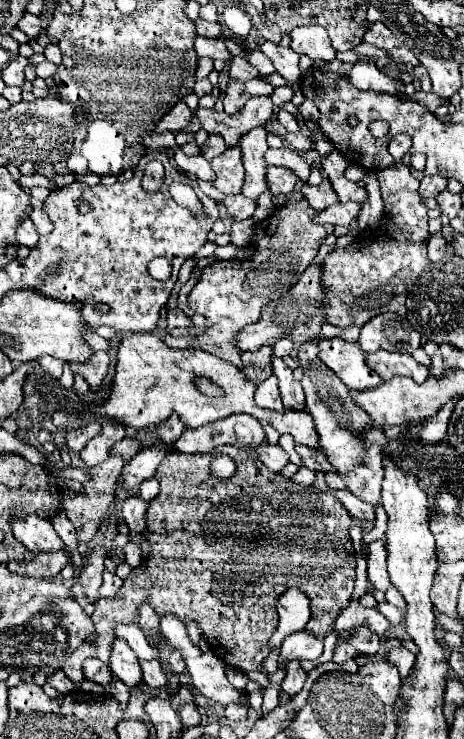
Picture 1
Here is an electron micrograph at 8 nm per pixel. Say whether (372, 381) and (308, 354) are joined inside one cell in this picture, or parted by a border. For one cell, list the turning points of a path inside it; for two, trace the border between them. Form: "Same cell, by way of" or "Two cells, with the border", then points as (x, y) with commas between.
Two cells, with the border (317, 341), (320, 360), (327, 364), (328, 368), (336, 376), (340, 377), (340, 380), (349, 388), (349, 391)

